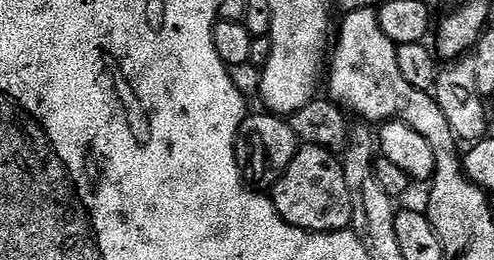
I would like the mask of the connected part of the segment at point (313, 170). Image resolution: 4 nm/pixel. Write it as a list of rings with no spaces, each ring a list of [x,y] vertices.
[[[301,145],[295,159],[271,187],[271,200],[275,211],[287,223],[308,233],[337,233],[352,226],[351,195],[343,175],[340,160],[330,150],[314,145]]]

